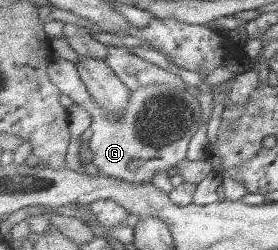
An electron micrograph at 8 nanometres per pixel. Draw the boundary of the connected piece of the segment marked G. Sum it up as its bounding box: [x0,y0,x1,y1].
[49,58,203,184]

